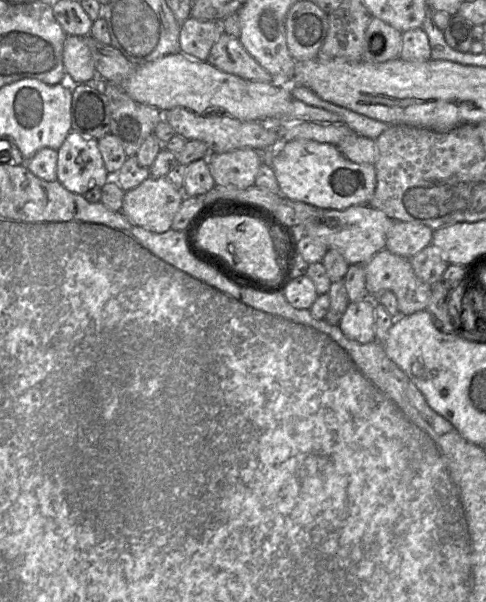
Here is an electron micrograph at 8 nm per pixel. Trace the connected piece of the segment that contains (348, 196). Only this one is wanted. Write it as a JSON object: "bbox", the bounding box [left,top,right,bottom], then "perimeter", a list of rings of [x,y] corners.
{"bbox":[271,140,376,210],"perimeter":[[[312,140],[280,142],[271,167],[282,196],[317,209],[344,210],[354,205],[368,204],[376,187],[376,169],[373,164],[354,163],[336,145]]]}

